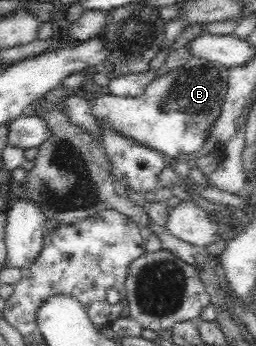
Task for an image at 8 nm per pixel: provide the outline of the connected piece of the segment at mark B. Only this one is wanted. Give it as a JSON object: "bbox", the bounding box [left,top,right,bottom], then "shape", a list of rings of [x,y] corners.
{"bbox":[90,58,229,159],"shape":[[[190,58],[185,66],[156,77],[142,96],[122,98],[104,94],[90,100],[95,120],[111,124],[117,132],[161,152],[167,159],[183,159],[206,142],[210,126],[218,118],[229,83],[229,69],[208,60]]]}

